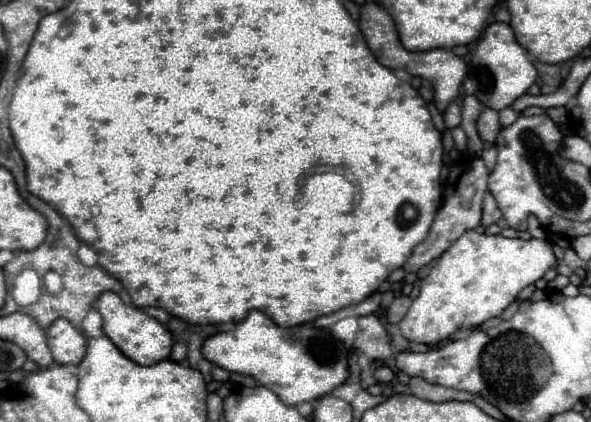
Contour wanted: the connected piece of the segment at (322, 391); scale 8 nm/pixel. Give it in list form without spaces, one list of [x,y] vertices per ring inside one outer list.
[[[251,310],[245,320],[229,332],[219,332],[203,342],[203,356],[223,370],[255,378],[261,386],[269,386],[285,404],[317,400],[341,386],[347,372],[349,348],[335,340],[327,330],[311,326],[277,326],[265,312]]]

